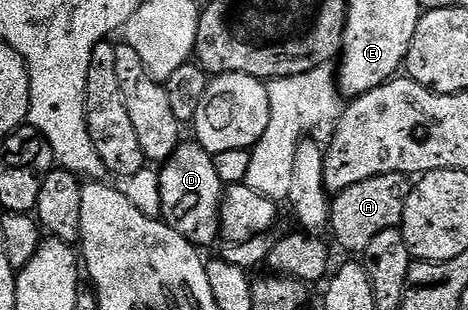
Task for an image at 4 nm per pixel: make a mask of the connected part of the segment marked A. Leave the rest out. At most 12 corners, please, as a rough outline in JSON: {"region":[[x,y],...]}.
{"region":[[403,173],[373,176],[330,200],[335,242],[365,253],[401,225],[411,187]]}

